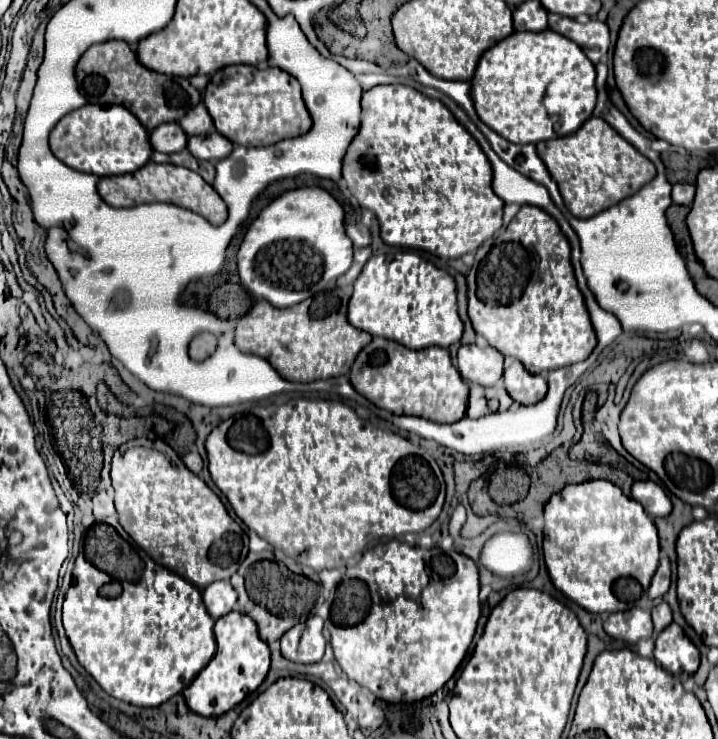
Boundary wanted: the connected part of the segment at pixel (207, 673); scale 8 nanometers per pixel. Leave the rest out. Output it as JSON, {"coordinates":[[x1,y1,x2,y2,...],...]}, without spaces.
{"coordinates":[[238,611,220,617,214,625,218,651,212,661,198,673,198,677,182,691,188,707,204,717,220,717,238,705,250,691,254,691,266,677,270,667,268,645,258,637,256,623]]}

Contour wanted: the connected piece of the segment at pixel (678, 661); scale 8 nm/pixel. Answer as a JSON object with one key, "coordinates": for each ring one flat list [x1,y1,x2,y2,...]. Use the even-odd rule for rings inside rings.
{"coordinates":[[678,623,668,625,656,639,654,659,670,673,696,673,700,653]]}

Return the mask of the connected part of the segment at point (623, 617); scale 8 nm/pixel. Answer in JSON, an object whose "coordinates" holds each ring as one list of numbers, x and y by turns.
{"coordinates":[[634,607,630,611,612,613,604,621,604,631,612,637,624,639,628,643,636,643,640,639,648,639,652,635,652,621,650,613,642,611,640,607]]}

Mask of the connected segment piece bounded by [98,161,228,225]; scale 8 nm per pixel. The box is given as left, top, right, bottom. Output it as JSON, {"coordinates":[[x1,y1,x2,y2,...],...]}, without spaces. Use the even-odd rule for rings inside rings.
{"coordinates":[[148,163,140,171,134,171,132,175,120,175,120,177,102,177,98,183,98,193,100,197,112,205,112,207,134,207,142,203,172,203,180,205,184,209,190,209,194,213,200,213,206,217,212,225,222,225,228,217,226,203,222,197,208,185,200,175,186,167,176,167,176,165,158,165,158,163]]}

